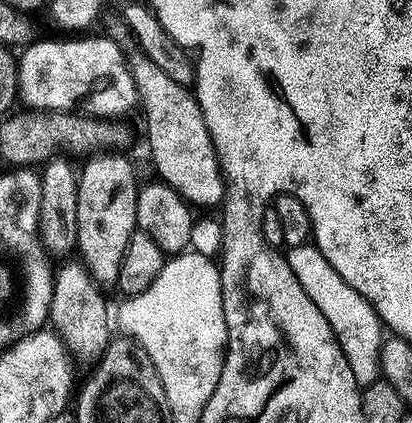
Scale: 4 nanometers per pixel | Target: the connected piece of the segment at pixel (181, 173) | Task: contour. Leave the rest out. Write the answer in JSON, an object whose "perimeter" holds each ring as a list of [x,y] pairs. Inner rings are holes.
{"perimeter":[[[121,27],[118,43],[134,78],[139,107],[144,107],[144,124],[148,127],[148,152],[152,155],[152,164],[156,167],[157,174],[160,175],[157,177],[163,183],[169,184],[183,200],[187,200],[189,205],[197,209],[212,208],[215,204],[217,207],[224,199],[224,176],[220,172],[220,163],[212,146],[212,139],[206,130],[204,112],[193,89],[184,88],[178,82],[174,82],[174,78],[169,78],[165,72],[158,70],[158,66],[154,66],[154,62],[150,62],[150,58],[146,58],[146,54],[136,45],[136,40],[128,27]]]}

